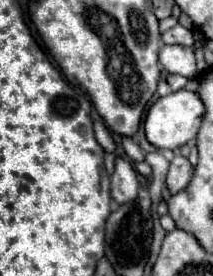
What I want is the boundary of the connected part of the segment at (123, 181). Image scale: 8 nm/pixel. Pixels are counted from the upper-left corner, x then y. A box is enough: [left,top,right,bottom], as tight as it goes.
[111,157,139,205]

